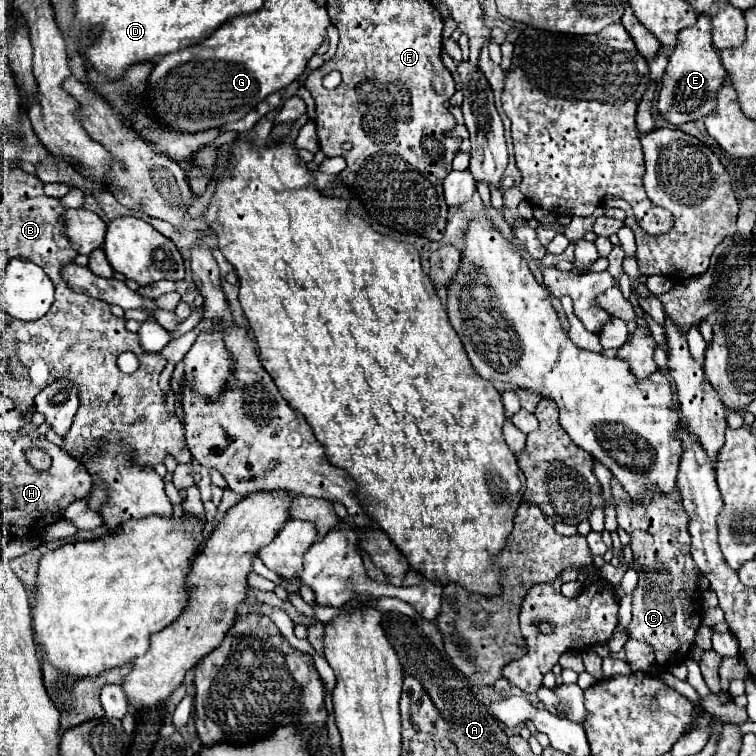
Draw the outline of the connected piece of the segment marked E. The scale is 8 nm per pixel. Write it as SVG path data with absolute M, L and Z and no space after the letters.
M699 15L693 27L687 27L679 33L673 55L669 57L665 75L661 79L661 89L657 97L657 109L665 121L679 127L687 121L699 121L707 117L715 107L717 89L725 81L725 67L711 43L711 17Z

